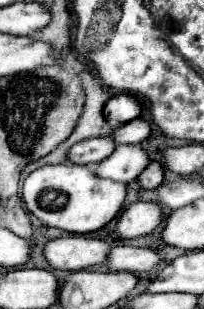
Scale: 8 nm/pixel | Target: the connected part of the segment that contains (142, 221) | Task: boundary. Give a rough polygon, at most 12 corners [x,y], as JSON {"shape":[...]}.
{"shape":[[134,203],[118,219],[118,235],[134,239],[162,223],[156,203]]}

